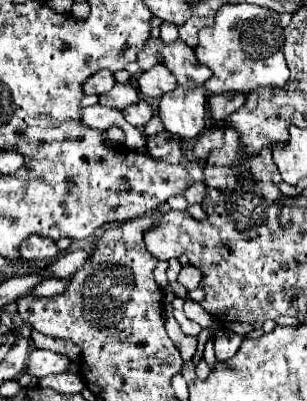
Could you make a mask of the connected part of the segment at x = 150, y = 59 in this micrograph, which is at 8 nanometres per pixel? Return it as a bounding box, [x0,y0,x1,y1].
[138,45,162,71]

